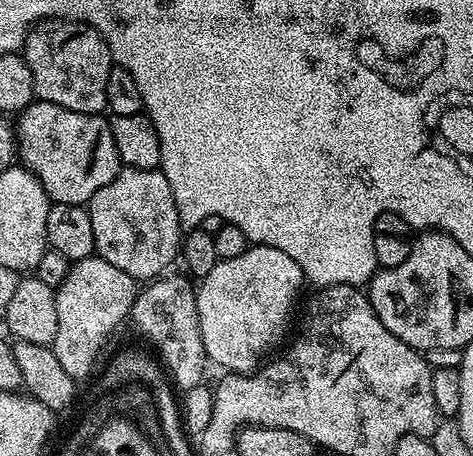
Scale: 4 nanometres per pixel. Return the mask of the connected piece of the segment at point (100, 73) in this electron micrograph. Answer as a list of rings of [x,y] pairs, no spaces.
[[[62,19],[40,21],[24,39],[21,56],[33,75],[38,100],[82,113],[102,114],[107,109],[105,79],[113,62],[105,39],[92,25]]]

